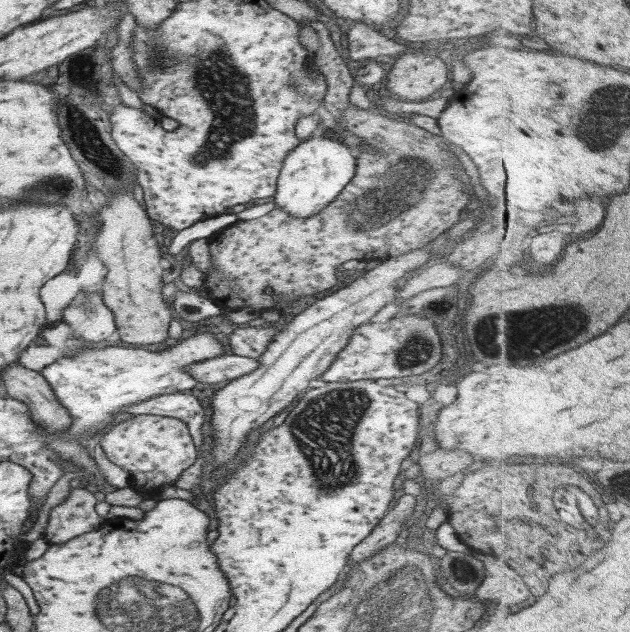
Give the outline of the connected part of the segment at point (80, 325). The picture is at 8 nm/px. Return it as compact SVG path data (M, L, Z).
M81 290L81 294L63 308L63 322L67 322L71 332L75 332L83 342L107 341L116 332L113 314L109 310L101 302L101 294L87 294Z

